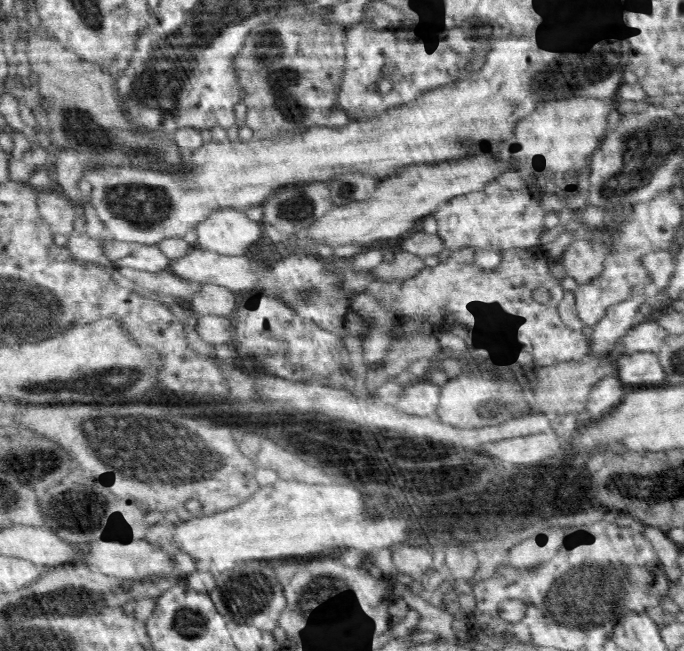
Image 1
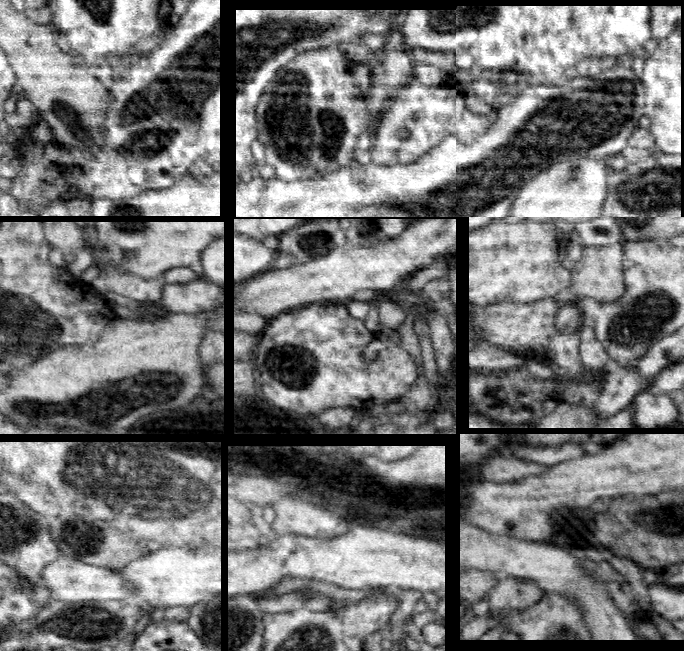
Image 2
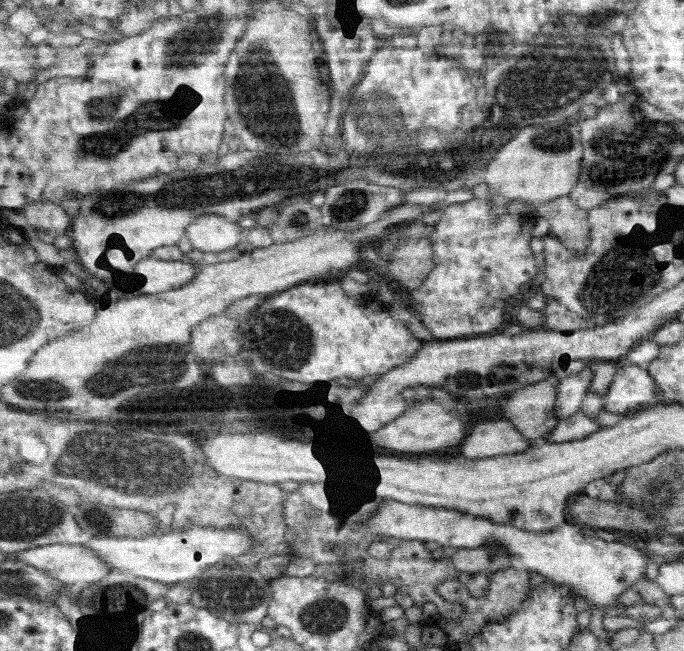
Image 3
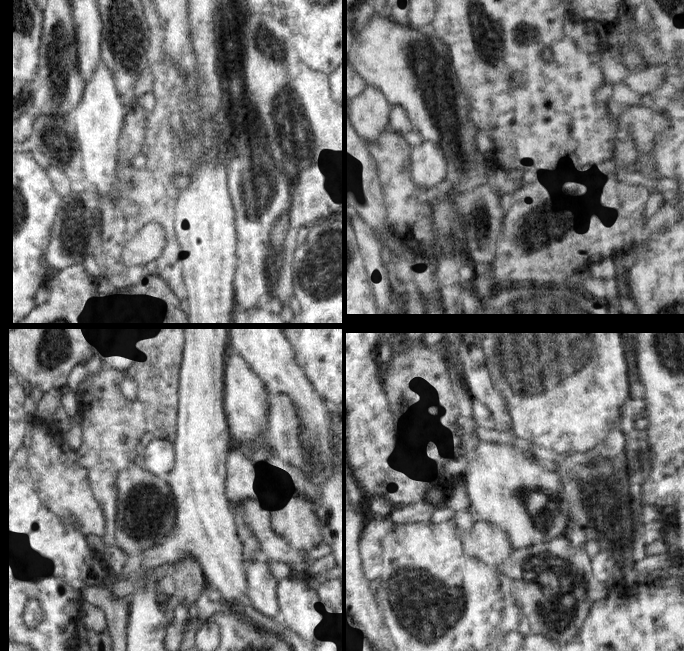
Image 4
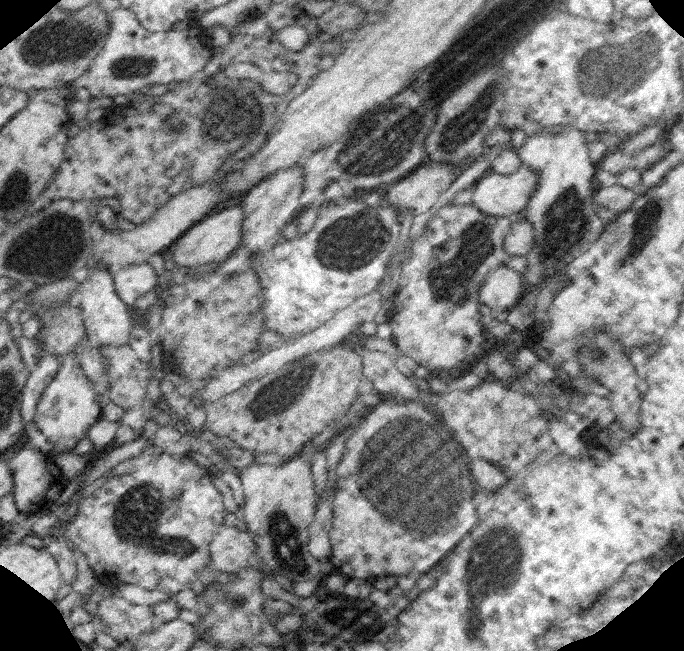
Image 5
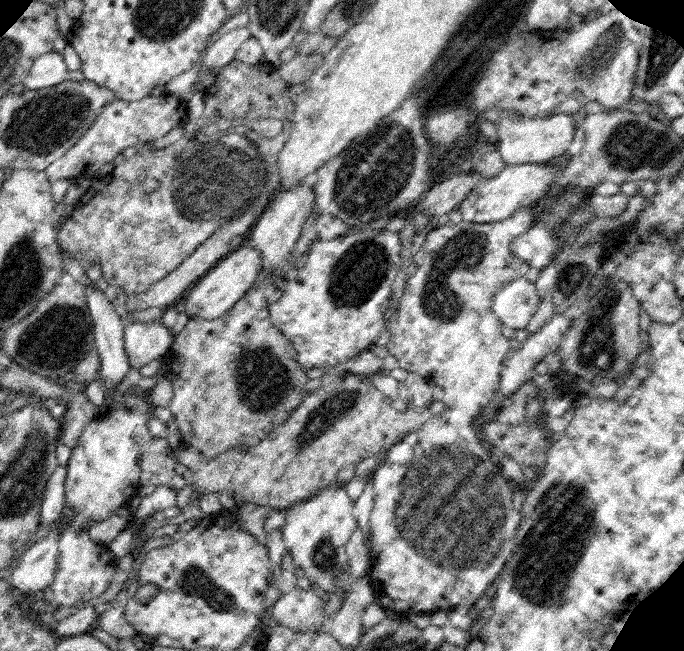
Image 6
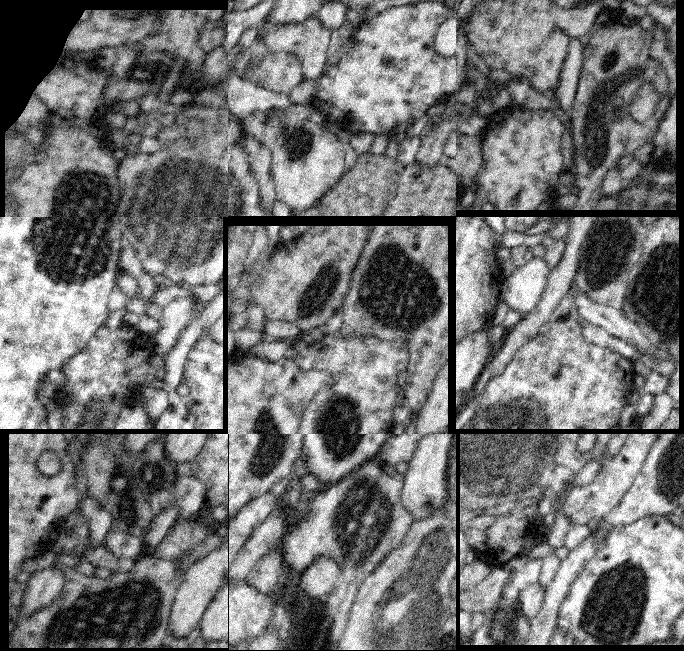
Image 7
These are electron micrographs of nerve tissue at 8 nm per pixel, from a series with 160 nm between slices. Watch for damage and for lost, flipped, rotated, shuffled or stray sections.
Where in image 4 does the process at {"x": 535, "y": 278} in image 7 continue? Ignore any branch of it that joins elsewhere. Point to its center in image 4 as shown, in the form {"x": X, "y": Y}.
{"x": 243, "y": 482}

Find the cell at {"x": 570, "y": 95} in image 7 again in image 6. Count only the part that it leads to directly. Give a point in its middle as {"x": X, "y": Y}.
{"x": 50, "y": 511}

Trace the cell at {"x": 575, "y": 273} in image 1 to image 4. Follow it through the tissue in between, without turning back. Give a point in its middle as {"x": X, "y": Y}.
{"x": 489, "y": 544}

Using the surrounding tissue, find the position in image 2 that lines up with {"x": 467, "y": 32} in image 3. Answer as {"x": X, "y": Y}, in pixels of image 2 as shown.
{"x": 488, "y": 73}

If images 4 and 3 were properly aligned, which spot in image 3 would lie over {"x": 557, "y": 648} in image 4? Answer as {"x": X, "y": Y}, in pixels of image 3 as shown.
{"x": 679, "y": 148}

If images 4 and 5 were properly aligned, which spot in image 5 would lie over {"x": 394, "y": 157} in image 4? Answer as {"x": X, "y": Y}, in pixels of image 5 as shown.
{"x": 474, "y": 258}

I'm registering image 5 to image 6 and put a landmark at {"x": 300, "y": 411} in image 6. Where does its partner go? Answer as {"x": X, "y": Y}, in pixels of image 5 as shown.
{"x": 276, "y": 358}

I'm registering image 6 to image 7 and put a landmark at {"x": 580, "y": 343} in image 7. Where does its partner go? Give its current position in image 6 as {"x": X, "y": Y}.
{"x": 109, "y": 257}

